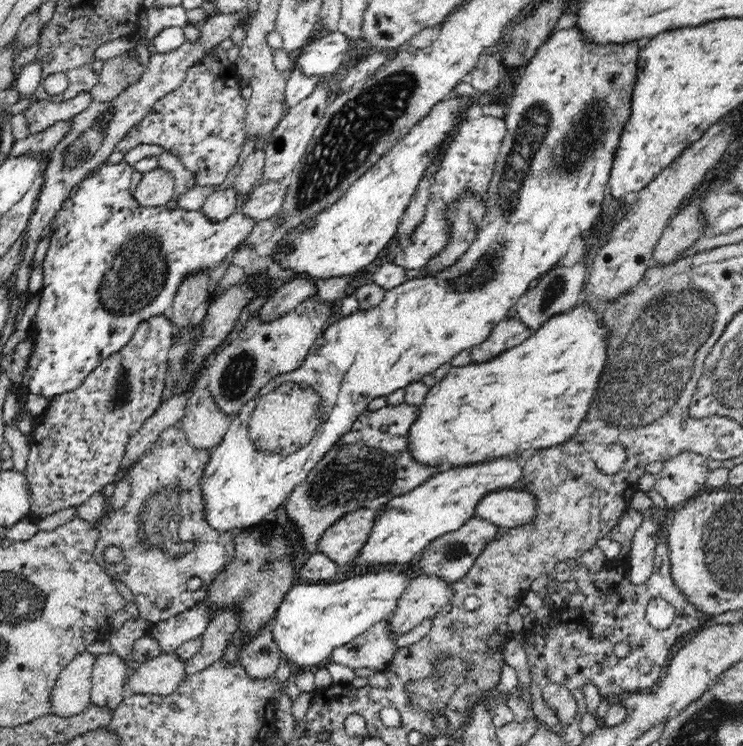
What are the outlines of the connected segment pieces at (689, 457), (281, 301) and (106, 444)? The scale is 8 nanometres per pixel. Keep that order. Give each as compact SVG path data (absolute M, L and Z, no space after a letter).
M692 453L678 454L677 457L664 463L665 465L662 466L662 470L655 476L656 485L653 489L665 498L667 508L680 504L680 502L684 502L684 500L688 500L688 498L705 490L705 482L709 475L708 473L720 464L718 461L711 461L706 457L701 457Z
M294 276L281 287L275 288L265 304L257 311L260 321L270 321L296 308L306 298L317 294L312 278Z
M166 314L142 321L130 342L117 353L105 358L78 388L48 398L46 412L35 419L33 432L29 436L30 454L24 470L30 486L32 518L42 519L58 510L79 507L90 496L114 482L130 438L138 433L144 422L162 404L173 326Z

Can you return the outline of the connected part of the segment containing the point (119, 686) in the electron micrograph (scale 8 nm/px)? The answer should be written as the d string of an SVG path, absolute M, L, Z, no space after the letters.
M112 650L95 658L91 674L91 703L114 710L122 702L128 666Z

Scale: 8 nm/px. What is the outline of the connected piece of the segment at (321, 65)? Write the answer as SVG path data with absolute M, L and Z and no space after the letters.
M336 31L310 39L300 50L291 54L295 67L300 67L305 76L334 74L350 52L350 39Z

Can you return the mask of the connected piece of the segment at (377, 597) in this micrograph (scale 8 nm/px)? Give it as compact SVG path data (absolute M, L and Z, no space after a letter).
M379 571L364 572L364 574L341 579L340 582L331 584L317 584L312 582L299 582L292 585L288 592L285 592L280 606L272 618L272 634L274 642L281 652L282 660L287 660L293 668L300 672L310 669L322 662L327 662L331 652L347 642L353 641L359 634L368 630L378 621L384 621L396 608L398 599L405 592L410 584L414 571L395 572Z

